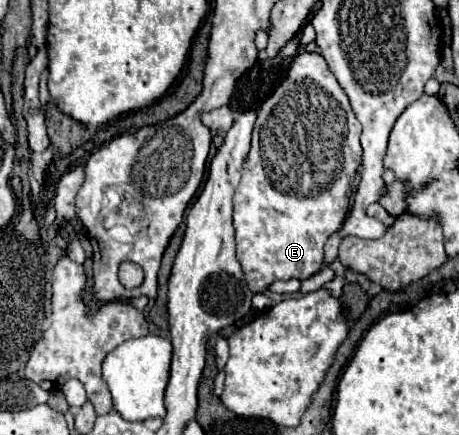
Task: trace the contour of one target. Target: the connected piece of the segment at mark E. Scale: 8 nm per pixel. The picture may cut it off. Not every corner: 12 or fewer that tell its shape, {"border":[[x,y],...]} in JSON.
{"border":[[298,52],[234,194],[254,294],[306,280],[362,162],[348,96]]}

